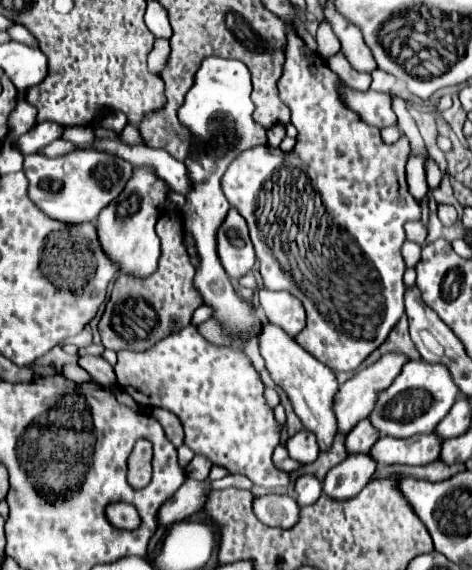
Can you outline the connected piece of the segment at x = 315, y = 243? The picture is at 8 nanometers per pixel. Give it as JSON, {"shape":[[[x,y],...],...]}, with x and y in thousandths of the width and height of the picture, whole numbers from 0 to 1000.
{"shape":[[[610,47],[610,79],[606,79],[606,111],[602,111],[602,128],[589,142],[589,156],[593,156],[593,174],[610,184],[610,191],[619,195],[619,219],[631,226],[631,247],[627,258],[614,268],[572,268],[572,279],[559,279],[555,258],[534,258],[517,268],[508,268],[492,289],[483,293],[483,300],[475,304],[470,314],[470,332],[475,342],[483,349],[483,356],[492,363],[500,363],[513,381],[521,384],[525,398],[530,398],[530,416],[542,437],[542,454],[551,461],[551,482],[559,493],[559,507],[576,507],[576,511],[610,511],[623,521],[631,521],[653,549],[653,567],[648,577],[627,588],[627,598],[657,619],[665,623],[678,637],[695,640],[703,651],[754,651],[763,644],[763,637],[797,612],[805,609],[822,584],[831,581],[831,574],[843,567],[843,560],[856,549],[856,496],[852,496],[852,482],[856,482],[856,454],[847,444],[852,426],[860,423],[856,412],[856,391],[860,388],[886,388],[890,384],[890,353],[881,353],[869,339],[864,339],[864,325],[860,325],[860,311],[856,311],[856,289],[864,282],[864,240],[852,237],[835,254],[818,254],[805,240],[805,230],[771,219],[767,209],[729,188],[720,163],[716,163],[716,146],[720,139],[712,135],[712,128],[703,128],[691,114],[691,107],[669,96],[665,89],[657,89],[644,72],[623,58],[623,51]]]}

